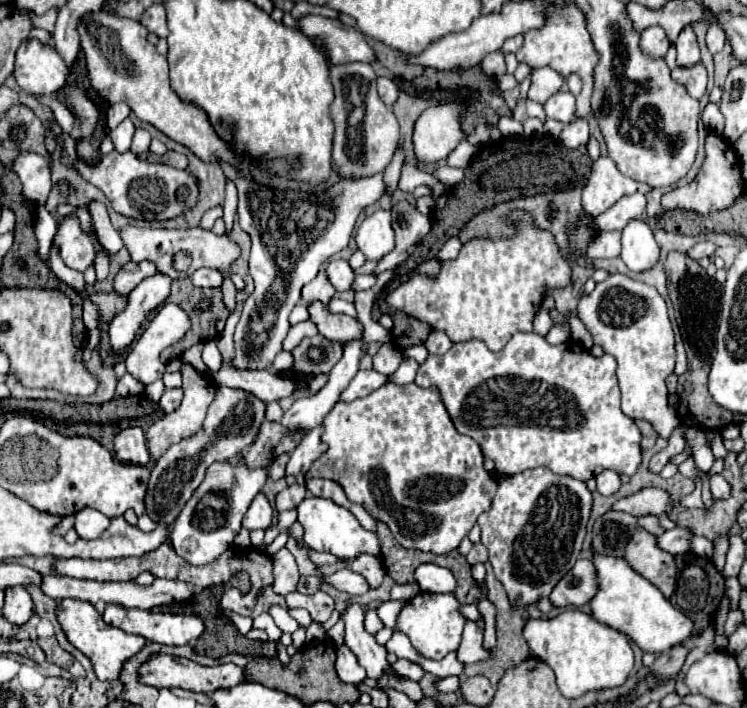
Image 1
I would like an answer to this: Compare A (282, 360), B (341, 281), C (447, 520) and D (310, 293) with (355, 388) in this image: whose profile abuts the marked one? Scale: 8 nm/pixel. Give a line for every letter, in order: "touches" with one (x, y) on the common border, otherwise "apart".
A: apart
B: apart
C: touches (364, 396)
D: apart

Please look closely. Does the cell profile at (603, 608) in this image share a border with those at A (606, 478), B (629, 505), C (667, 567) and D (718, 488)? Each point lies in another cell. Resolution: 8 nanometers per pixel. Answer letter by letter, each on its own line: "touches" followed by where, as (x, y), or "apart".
A: apart
B: apart
C: touches (636, 572)
D: apart

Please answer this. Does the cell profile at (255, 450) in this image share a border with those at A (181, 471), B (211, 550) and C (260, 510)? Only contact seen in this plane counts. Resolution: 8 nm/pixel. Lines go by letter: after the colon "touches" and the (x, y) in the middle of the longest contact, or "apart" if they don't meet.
A: touches (255, 438)
B: touches (250, 466)
C: apart

